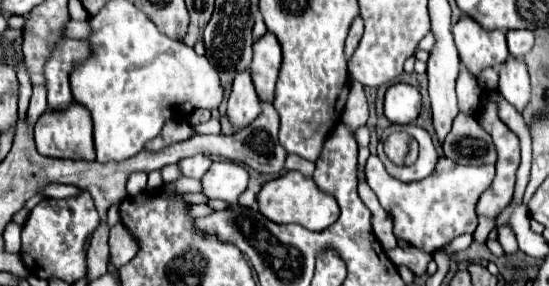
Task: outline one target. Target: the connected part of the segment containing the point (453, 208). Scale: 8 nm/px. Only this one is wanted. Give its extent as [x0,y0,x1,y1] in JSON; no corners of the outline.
[366,155,494,253]

